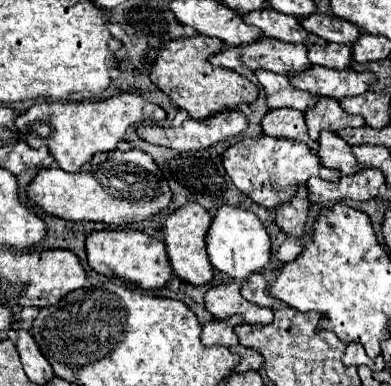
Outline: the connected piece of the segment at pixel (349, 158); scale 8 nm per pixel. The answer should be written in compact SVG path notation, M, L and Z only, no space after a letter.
M330 131L320 133L316 155L324 167L336 169L342 175L352 175L352 173L358 173L360 169L356 157L350 151L350 145Z

